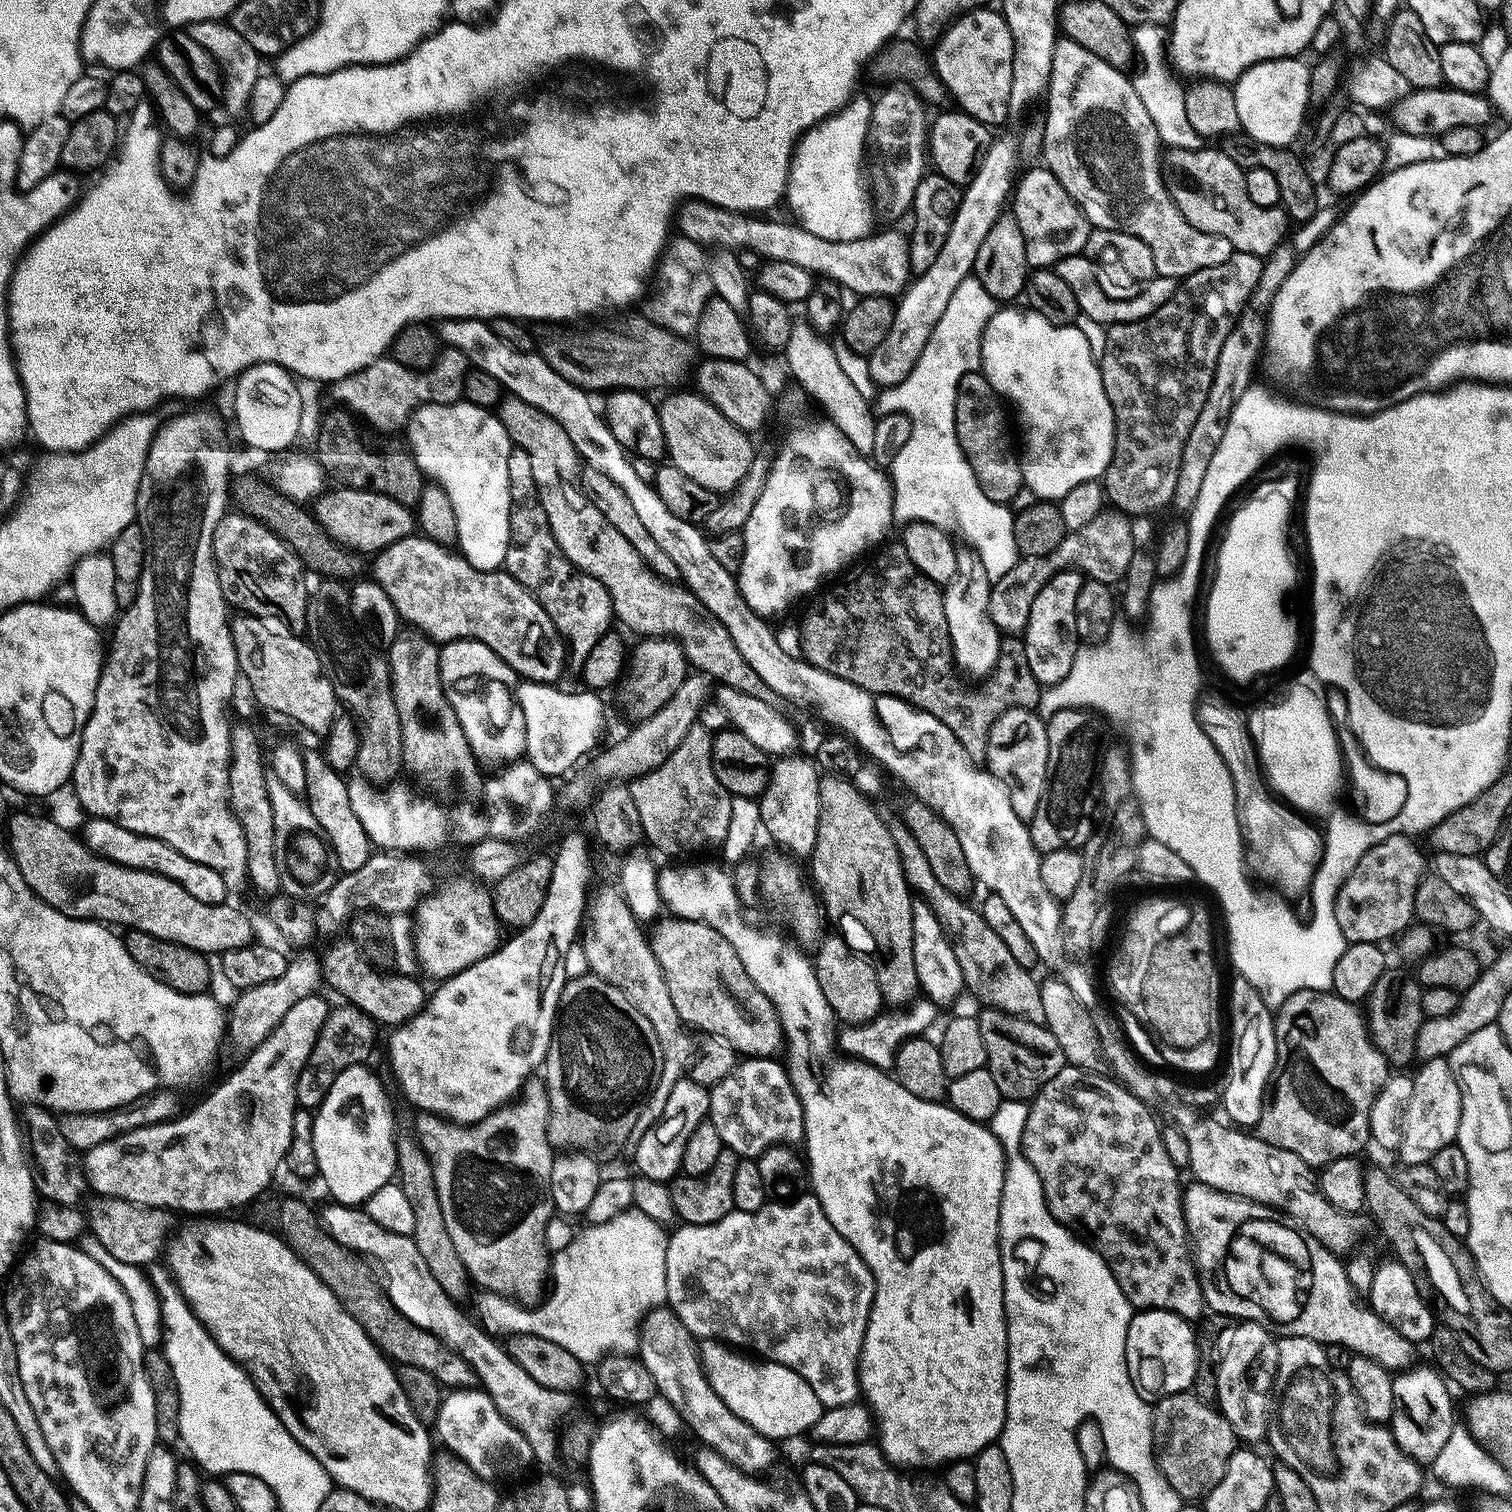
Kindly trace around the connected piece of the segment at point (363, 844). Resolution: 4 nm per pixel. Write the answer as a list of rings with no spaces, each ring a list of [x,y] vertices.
[[[318,751],[304,752],[306,768],[306,786],[304,792],[308,801],[308,808],[318,818],[318,826],[326,830],[326,838],[338,858],[341,873],[362,870],[366,862],[374,855],[372,839],[362,830],[362,822],[358,822],[358,814],[354,814],[354,806],[350,806],[348,780],[341,773],[336,772]]]

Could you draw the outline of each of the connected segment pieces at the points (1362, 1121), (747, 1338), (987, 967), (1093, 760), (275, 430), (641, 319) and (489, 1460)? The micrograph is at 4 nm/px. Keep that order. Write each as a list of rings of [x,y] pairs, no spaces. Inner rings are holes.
[[[1298,990],[1290,994],[1290,998],[1275,1013],[1275,1030],[1276,1030],[1276,1067],[1272,1073],[1270,1091],[1267,1093],[1264,1109],[1261,1112],[1260,1121],[1254,1127],[1255,1135],[1261,1136],[1270,1146],[1278,1146],[1282,1150],[1290,1150],[1290,1154],[1298,1154],[1302,1162],[1313,1166],[1323,1166],[1334,1162],[1343,1156],[1356,1156],[1364,1147],[1370,1144],[1370,1112],[1373,1101],[1380,1088],[1387,1083],[1390,1077],[1390,1065],[1388,1059],[1376,1049],[1376,1043],[1372,1041],[1368,1022],[1363,1011],[1360,1012],[1355,1003],[1351,1000],[1343,1000],[1335,992],[1319,992],[1318,990]]]
[[[805,1194],[805,1196],[798,1197],[797,1200],[790,1201],[789,1204],[769,1202],[753,1212],[733,1210],[730,1214],[726,1214],[726,1218],[722,1218],[718,1222],[710,1222],[706,1226],[681,1223],[679,1227],[680,1229],[676,1233],[673,1231],[669,1235],[666,1246],[666,1304],[682,1322],[682,1326],[686,1326],[686,1330],[690,1330],[692,1336],[701,1341],[721,1341],[794,1370],[794,1374],[806,1378],[806,1382],[813,1388],[814,1394],[818,1394],[818,1402],[822,1402],[825,1408],[855,1404],[861,1399],[860,1355],[876,1293],[876,1279],[873,1278],[871,1270],[858,1254],[858,1250],[854,1250],[854,1246],[850,1246],[850,1242],[846,1242],[846,1238],[842,1238],[842,1234],[838,1234],[838,1230],[834,1230],[834,1226],[830,1226],[830,1218],[826,1218],[816,1196]]]
[[[901,824],[893,825],[891,829],[892,837],[899,848],[900,861],[903,864],[903,874],[907,878],[909,887],[928,902],[939,920],[943,922],[945,931],[954,939],[953,948],[955,950],[955,957],[958,960],[958,966],[962,969],[967,991],[969,993],[972,992],[987,1007],[1001,1008],[1003,1012],[1014,1013],[1015,1016],[1024,1017],[1035,1025],[1044,1026],[1046,1014],[1043,1013],[1042,996],[1037,977],[1034,978],[1032,976],[1033,973],[1029,969],[1024,968],[1020,963],[1015,961],[1014,954],[1007,949],[1002,938],[998,937],[998,934],[994,933],[994,930],[990,929],[989,924],[984,916],[981,915],[979,909],[976,909],[973,905],[971,907],[966,904],[963,901],[965,899],[961,895],[946,890],[938,882],[936,877],[934,877],[930,862],[926,859],[926,854],[923,854],[922,850],[919,849],[918,842],[915,841],[914,836]]]
[[[1063,708],[1047,717],[1046,723],[1049,764],[1042,798],[1038,798],[1038,810],[1034,810],[1028,833],[1040,854],[1063,848],[1080,850],[1098,828],[1098,805],[1102,800],[1100,765],[1106,748],[1103,744],[1105,721],[1091,708]]]
[[[255,364],[235,377],[236,428],[252,448],[280,454],[291,449],[304,420],[304,400],[291,372],[277,364]]]
[[[647,315],[628,316],[613,328],[598,328],[586,333],[581,340],[552,340],[542,348],[542,355],[562,378],[592,394],[617,388],[645,394],[652,394],[655,388],[676,390],[698,367],[695,343],[689,337],[658,326]]]
[[[461,1388],[449,1391],[440,1404],[440,1409],[436,1415],[434,1432],[438,1440],[438,1435],[440,1435],[440,1440],[444,1443],[443,1447],[447,1451],[456,1456],[474,1474],[489,1482],[501,1482],[500,1480],[506,1479],[507,1476],[516,1476],[523,1468],[528,1468],[531,1464],[534,1464],[532,1447],[528,1439],[500,1413],[498,1406],[494,1406],[494,1402],[490,1399],[488,1393],[483,1390]]]

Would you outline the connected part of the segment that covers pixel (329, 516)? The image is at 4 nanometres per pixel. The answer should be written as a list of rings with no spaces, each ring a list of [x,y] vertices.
[[[347,486],[337,489],[337,492],[330,490],[320,497],[315,503],[314,515],[322,530],[340,544],[361,554],[375,554],[417,531],[416,518],[409,505],[394,502],[394,498],[370,490]]]

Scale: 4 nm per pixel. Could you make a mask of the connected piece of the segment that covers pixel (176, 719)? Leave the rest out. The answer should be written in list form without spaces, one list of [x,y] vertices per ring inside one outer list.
[[[196,408],[193,412],[180,412],[177,416],[170,417],[169,420],[165,419],[156,429],[142,470],[142,482],[138,486],[138,498],[136,499],[135,523],[139,524],[146,538],[146,558],[142,578],[135,602],[119,613],[111,629],[113,630],[112,644],[110,640],[104,657],[104,669],[100,671],[98,686],[94,694],[94,706],[82,730],[78,762],[72,771],[70,788],[76,791],[77,802],[89,812],[87,814],[89,817],[98,820],[113,820],[115,824],[126,830],[134,830],[134,834],[142,834],[150,838],[158,838],[158,842],[166,842],[166,846],[178,850],[178,854],[186,854],[186,858],[194,858],[194,862],[202,862],[202,866],[210,866],[210,870],[218,870],[218,874],[222,874],[222,882],[226,882],[228,893],[236,894],[243,888],[249,887],[246,834],[242,834],[242,826],[230,804],[234,724],[233,721],[228,721],[228,703],[231,702],[232,695],[236,692],[236,678],[238,680],[241,670],[236,661],[235,646],[232,641],[230,605],[222,594],[222,586],[218,582],[216,573],[216,559],[212,553],[214,530],[230,508],[230,477],[233,475],[231,472],[232,452],[228,449],[228,432],[224,429],[223,422],[214,413],[207,412],[204,408]]]

